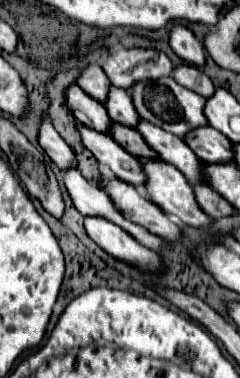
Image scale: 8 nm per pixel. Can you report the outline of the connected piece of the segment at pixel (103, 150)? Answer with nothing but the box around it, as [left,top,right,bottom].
[78,123,146,187]

